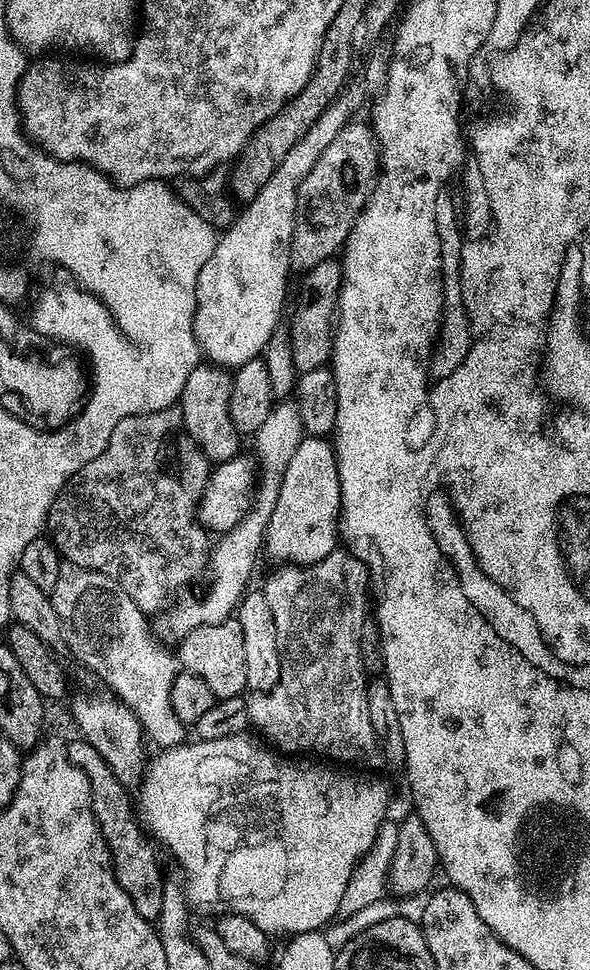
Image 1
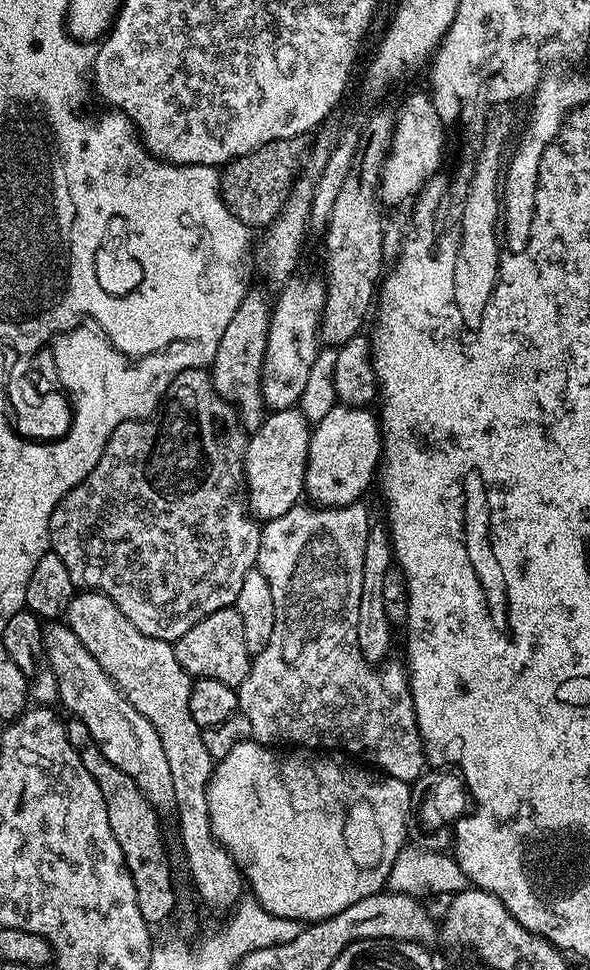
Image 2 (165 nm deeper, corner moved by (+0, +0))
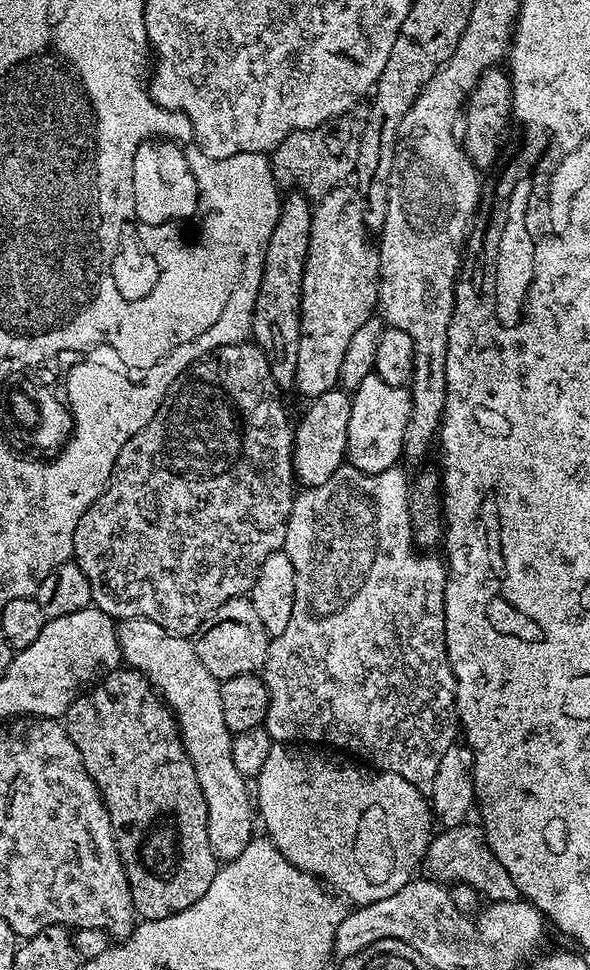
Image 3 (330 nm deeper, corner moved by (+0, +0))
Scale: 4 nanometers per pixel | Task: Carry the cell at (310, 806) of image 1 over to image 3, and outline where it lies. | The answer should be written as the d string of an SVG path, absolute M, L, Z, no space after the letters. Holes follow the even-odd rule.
M279 742L273 743L255 778L254 804L258 809L259 823L261 820L268 831L265 832L267 839L299 872L315 876L349 905L382 902L382 898L398 894L398 890L409 884L423 865L434 832L434 813L429 797L406 782L406 778L369 770L316 746L285 746Z

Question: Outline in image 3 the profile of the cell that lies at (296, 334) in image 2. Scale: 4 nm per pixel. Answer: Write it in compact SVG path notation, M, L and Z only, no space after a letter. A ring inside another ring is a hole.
M347 187L336 188L326 194L312 209L312 225L308 253L305 254L304 272L300 282L300 337L296 355L294 388L307 398L315 398L333 391L340 380L344 359L352 339L360 332L360 327L368 320L371 312L377 311L377 288L380 285L380 253L377 245L368 241L369 229L364 227L364 219L351 191Z

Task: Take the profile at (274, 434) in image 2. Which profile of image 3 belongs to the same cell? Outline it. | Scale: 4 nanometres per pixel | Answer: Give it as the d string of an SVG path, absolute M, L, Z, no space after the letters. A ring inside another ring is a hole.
M333 390L315 397L312 404L300 416L300 421L295 421L294 435L291 449L291 470L297 481L301 480L304 488L322 486L330 474L334 474L345 463L346 451L345 436L346 426L352 409L351 395L346 391Z

